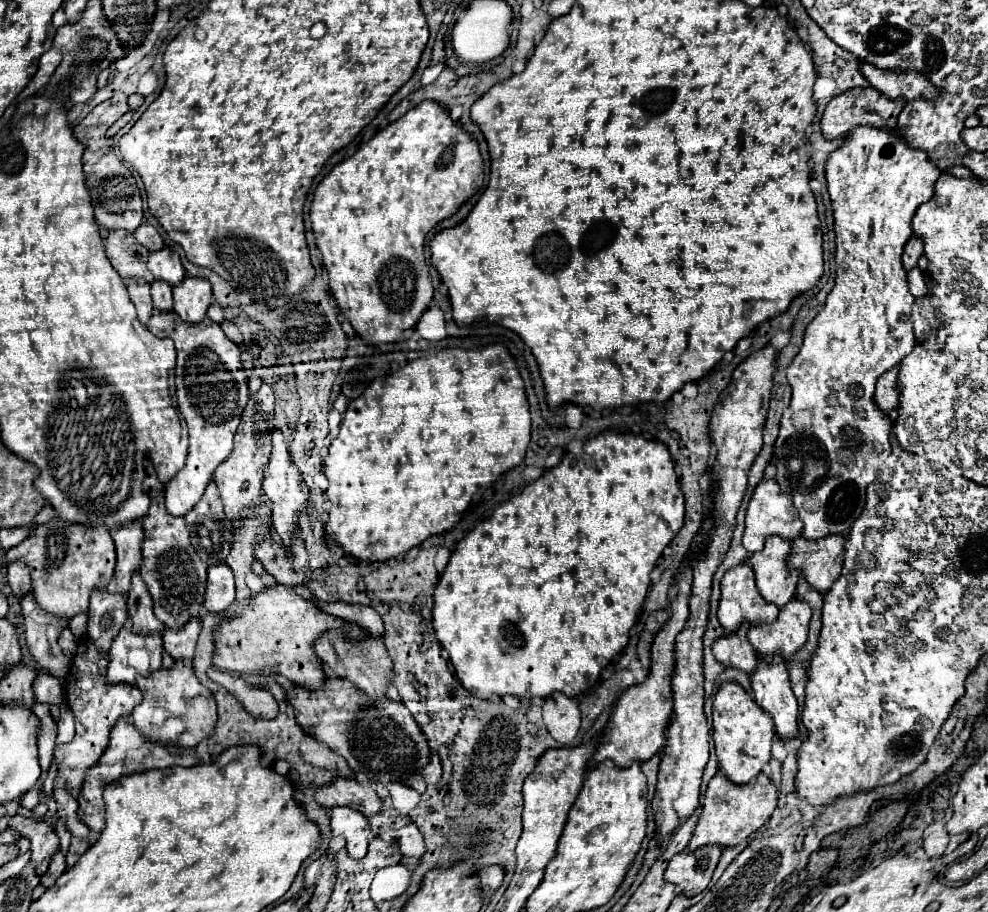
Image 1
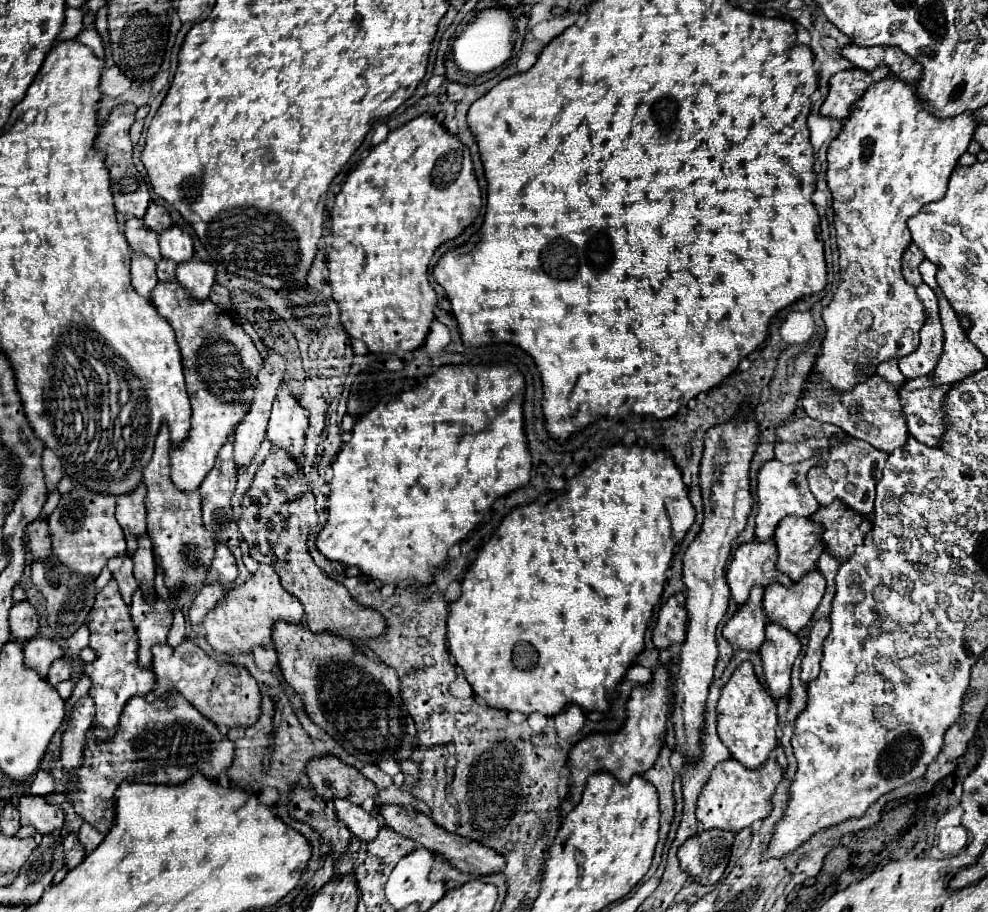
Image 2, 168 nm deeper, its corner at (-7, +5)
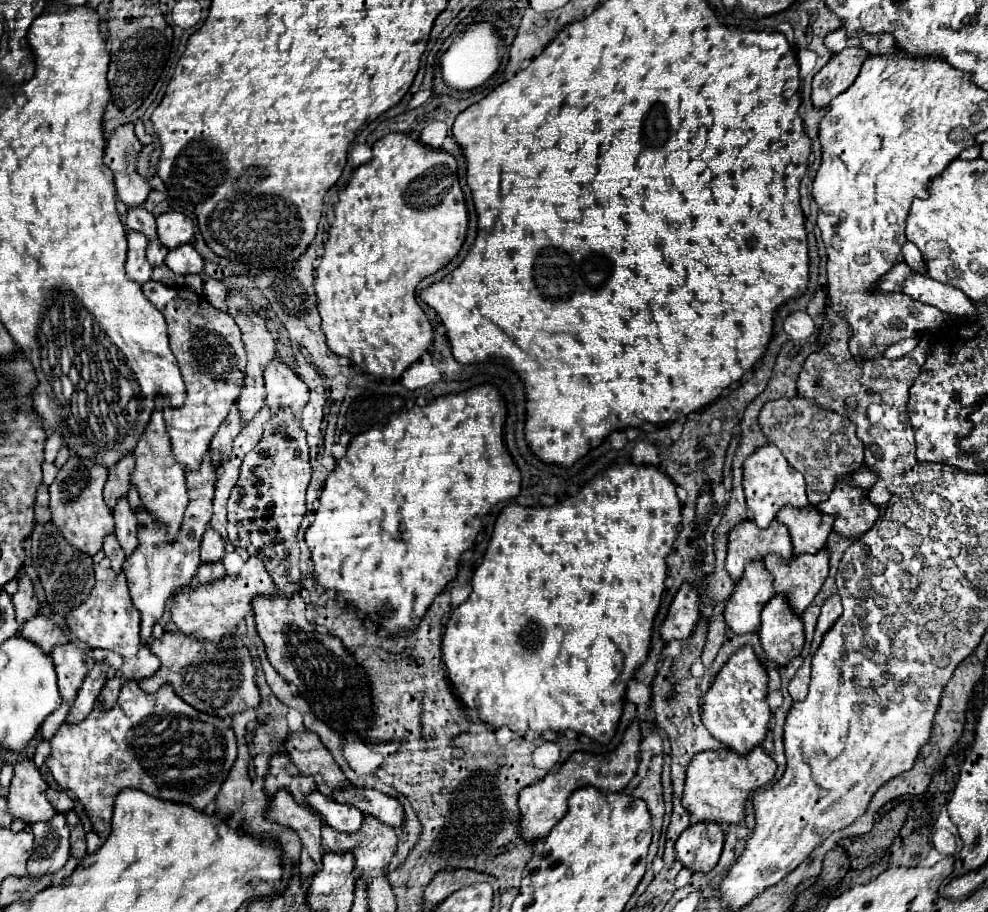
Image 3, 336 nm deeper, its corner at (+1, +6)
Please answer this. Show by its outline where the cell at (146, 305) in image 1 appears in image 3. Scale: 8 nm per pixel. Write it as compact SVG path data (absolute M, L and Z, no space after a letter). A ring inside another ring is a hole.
M128 230L126 274L130 280L134 280L138 284L146 284L152 274L152 266L146 260L146 244L148 244L148 238L144 234Z

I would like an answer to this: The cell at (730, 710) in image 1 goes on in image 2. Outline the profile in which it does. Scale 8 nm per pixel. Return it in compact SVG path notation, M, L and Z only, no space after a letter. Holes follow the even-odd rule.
M742 663L724 685L718 699L718 737L728 747L730 755L748 769L760 767L776 749L776 701L758 683L750 663Z

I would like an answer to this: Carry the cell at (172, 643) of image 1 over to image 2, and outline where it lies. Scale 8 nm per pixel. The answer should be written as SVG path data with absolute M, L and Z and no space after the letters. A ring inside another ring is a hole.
M218 583L202 587L200 595L192 601L192 607L190 607L190 613L188 613L188 619L190 619L190 625L192 625L194 631L198 631L202 627L206 613L216 607L216 603L220 601L222 595L224 595L224 587L218 585Z

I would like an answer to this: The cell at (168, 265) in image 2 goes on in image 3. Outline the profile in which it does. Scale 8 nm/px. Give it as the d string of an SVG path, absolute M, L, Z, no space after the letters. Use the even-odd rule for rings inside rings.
M152 240L148 242L148 250L146 250L146 258L152 266L160 266L164 264L164 258L166 258L168 250L164 248L164 244L160 244L160 240Z

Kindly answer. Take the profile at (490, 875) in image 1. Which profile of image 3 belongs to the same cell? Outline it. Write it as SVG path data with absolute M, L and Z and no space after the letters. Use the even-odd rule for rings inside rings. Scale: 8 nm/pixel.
M348 784L344 790L334 792L332 798L338 802L356 806L364 816L368 816L368 814L376 816L380 822L384 822L392 828L400 828L404 822L404 812L402 812L400 802L396 802L396 798L390 798L378 790L356 788L356 786Z

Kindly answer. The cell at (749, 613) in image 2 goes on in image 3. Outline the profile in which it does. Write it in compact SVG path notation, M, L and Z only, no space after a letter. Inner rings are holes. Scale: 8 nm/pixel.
M752 560L752 564L744 568L744 576L736 582L734 592L726 602L726 624L736 634L756 632L760 626L760 612L774 594L772 574L764 568L762 560Z

